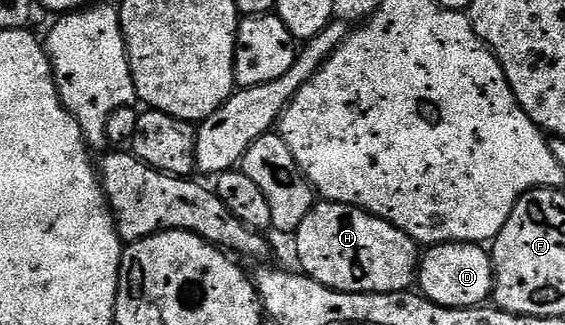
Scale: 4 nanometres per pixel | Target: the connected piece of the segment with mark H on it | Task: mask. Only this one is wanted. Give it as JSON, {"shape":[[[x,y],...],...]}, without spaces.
{"shape":[[[315,201],[293,235],[301,273],[340,292],[400,292],[415,285],[420,246],[400,228],[359,206]]]}

